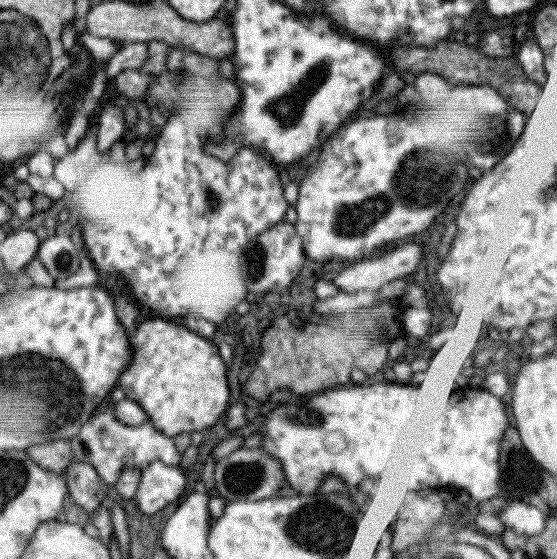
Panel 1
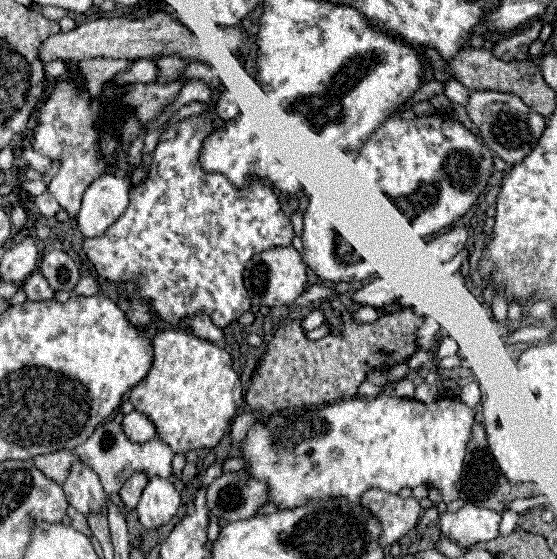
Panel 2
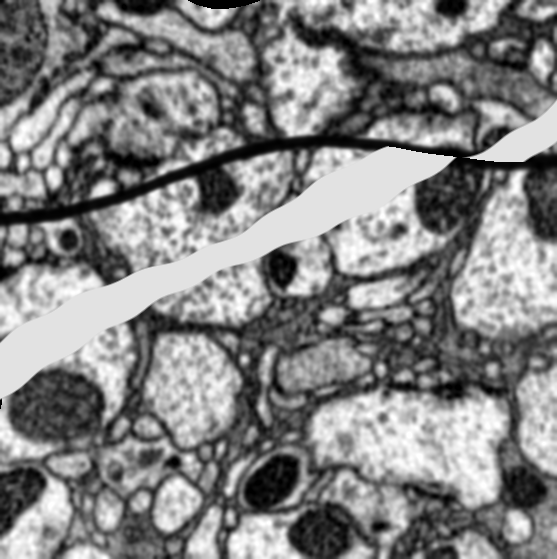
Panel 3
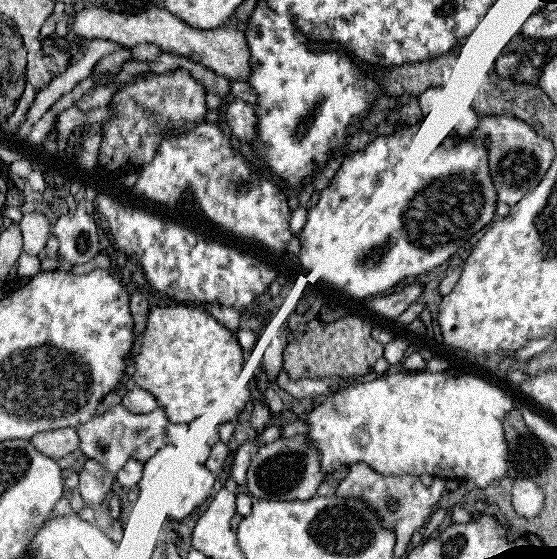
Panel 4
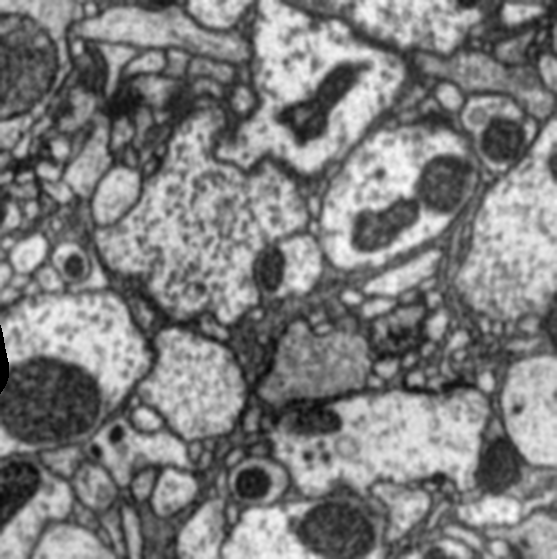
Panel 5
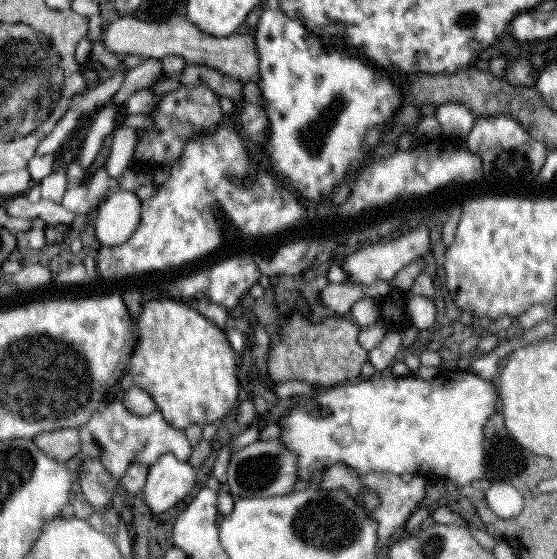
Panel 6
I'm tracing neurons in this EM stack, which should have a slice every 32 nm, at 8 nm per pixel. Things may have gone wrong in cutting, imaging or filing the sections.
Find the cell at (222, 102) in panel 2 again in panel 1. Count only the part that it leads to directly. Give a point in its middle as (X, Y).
(227, 94)

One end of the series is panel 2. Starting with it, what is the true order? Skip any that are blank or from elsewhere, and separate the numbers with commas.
2, 5, 1, 6, 4, 3

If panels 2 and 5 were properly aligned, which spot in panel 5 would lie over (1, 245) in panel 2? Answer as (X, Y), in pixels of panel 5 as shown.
(13, 236)

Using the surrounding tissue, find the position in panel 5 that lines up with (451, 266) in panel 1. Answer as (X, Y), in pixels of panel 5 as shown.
(463, 271)

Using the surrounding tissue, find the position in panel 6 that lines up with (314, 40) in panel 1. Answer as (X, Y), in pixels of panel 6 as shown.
(335, 63)

